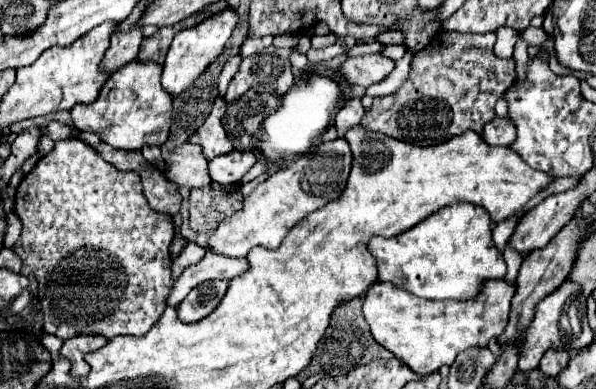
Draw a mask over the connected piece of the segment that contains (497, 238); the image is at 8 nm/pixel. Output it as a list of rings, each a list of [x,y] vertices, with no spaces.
[[[510,219],[510,223],[498,223],[492,231],[492,241],[494,245],[498,247],[500,253],[504,253],[504,247],[506,247],[506,241],[510,237],[510,231],[514,231],[516,227],[516,219]]]

